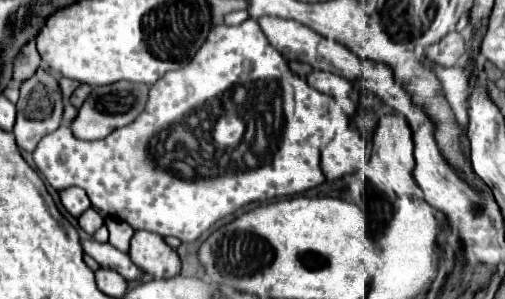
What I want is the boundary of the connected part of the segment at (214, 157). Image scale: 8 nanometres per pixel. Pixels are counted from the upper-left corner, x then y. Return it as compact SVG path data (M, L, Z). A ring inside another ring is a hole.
M248 18L238 26L226 26L226 24L214 26L210 30L206 42L198 50L198 54L190 60L190 64L186 64L184 68L180 68L176 72L168 72L162 80L158 80L150 88L146 108L142 110L142 114L138 114L138 118L134 122L130 122L130 126L118 128L110 136L106 136L102 140L82 142L82 140L78 140L78 138L74 138L70 134L68 126L62 124L58 130L54 130L52 134L44 136L38 142L32 156L34 156L36 168L48 180L48 184L52 188L56 188L56 190L66 190L70 186L84 188L94 208L98 208L106 216L128 222L134 230L148 230L148 232L160 234L164 238L174 236L174 238L180 238L182 242L194 242L206 230L210 230L212 224L216 224L218 220L234 214L236 210L240 210L242 206L246 206L250 202L262 202L262 200L272 200L272 198L280 198L280 196L294 196L294 194L306 192L306 190L310 190L310 188L324 182L324 174L322 174L322 168L320 168L320 148L326 146L326 142L330 142L332 136L334 136L334 128L332 128L330 112L328 112L330 102L332 102L330 96L320 94L302 76L298 76L298 74L294 74L290 70L288 60L282 54L278 54L278 50L274 50L274 46L270 46L270 42L262 34L262 28L258 26L258 22Z

